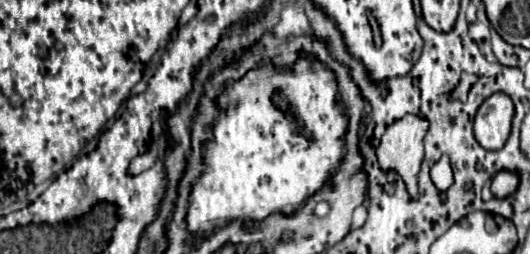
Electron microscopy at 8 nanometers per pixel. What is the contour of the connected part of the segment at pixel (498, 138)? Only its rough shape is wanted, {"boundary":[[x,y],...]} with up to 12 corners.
{"boundary":[[494,93],[474,119],[476,141],[502,149],[514,117],[512,99]]}

